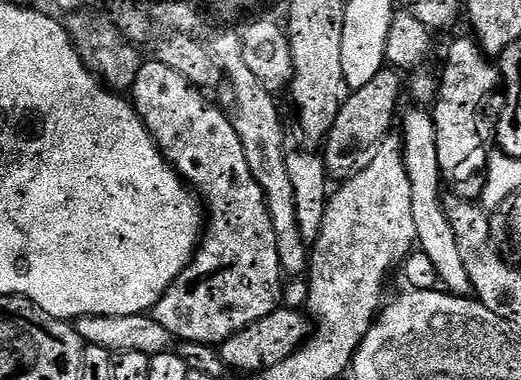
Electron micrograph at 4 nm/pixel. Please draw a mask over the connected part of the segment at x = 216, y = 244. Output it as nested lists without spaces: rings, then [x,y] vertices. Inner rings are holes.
[[[144,61],[142,65],[140,65],[137,76],[131,81],[129,87],[129,101],[131,105],[134,106],[136,112],[138,112],[140,118],[142,118],[143,123],[146,124],[147,131],[151,133],[155,143],[159,145],[159,151],[163,153],[163,157],[167,159],[167,163],[174,166],[180,178],[182,178],[201,199],[202,205],[205,207],[205,229],[199,239],[199,245],[195,247],[195,255],[191,258],[191,262],[181,272],[181,276],[177,276],[177,280],[173,280],[171,287],[161,296],[161,300],[155,305],[153,317],[157,320],[157,324],[164,326],[165,332],[171,334],[172,339],[179,341],[180,338],[183,342],[196,342],[199,346],[218,347],[229,336],[233,336],[237,332],[249,328],[249,324],[253,324],[257,320],[269,316],[274,310],[280,309],[281,302],[279,302],[279,297],[283,294],[285,275],[283,273],[283,267],[279,265],[277,232],[273,228],[273,220],[269,216],[265,192],[261,188],[261,184],[257,184],[257,180],[249,168],[249,160],[245,160],[245,148],[241,148],[241,140],[237,136],[235,125],[231,122],[230,117],[228,117],[224,111],[222,114],[209,99],[203,98],[204,91],[200,89],[196,83],[192,82],[187,75],[182,74],[177,68],[173,68],[170,61],[154,61],[155,62]]]

